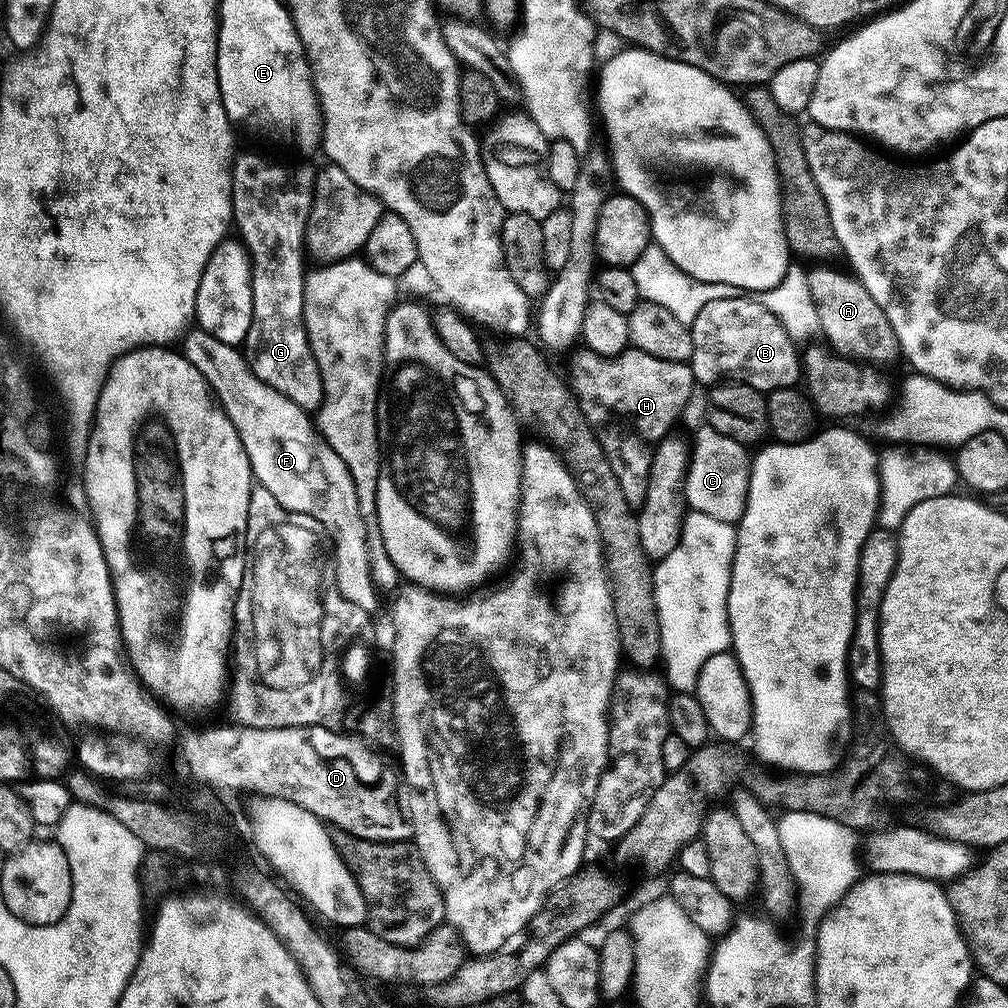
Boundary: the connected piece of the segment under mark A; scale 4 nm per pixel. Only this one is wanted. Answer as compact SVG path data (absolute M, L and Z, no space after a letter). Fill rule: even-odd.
M828 264L809 267L807 275L810 296L817 312L815 323L824 331L827 343L833 349L857 357L869 356L872 360L892 360L901 355L900 343L894 334L894 326L890 326L890 318L886 318L882 306L870 298L870 290L862 286L857 276L848 270L843 272L840 268L831 268Z

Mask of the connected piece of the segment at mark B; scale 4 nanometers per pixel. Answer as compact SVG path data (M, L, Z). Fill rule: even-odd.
M747 295L706 302L690 327L694 342L690 367L697 385L712 386L731 378L767 394L775 388L793 387L801 379L802 363L796 357L793 337L775 314Z

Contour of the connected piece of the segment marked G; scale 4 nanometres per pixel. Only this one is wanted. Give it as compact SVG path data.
M244 152L240 157L237 155L230 164L230 195L232 198L232 219L231 223L240 233L238 239L248 252L248 265L252 268L252 321L246 341L246 359L250 365L250 371L262 382L266 382L274 390L286 394L297 406L305 410L319 409L320 403L324 401L324 383L318 370L318 362L312 353L312 347L308 341L308 331L304 325L304 256L306 257L306 237L308 234L308 219L312 209L312 187L316 184L317 169L311 168L308 164L283 164L280 160L271 160L268 156L259 156L256 152Z

